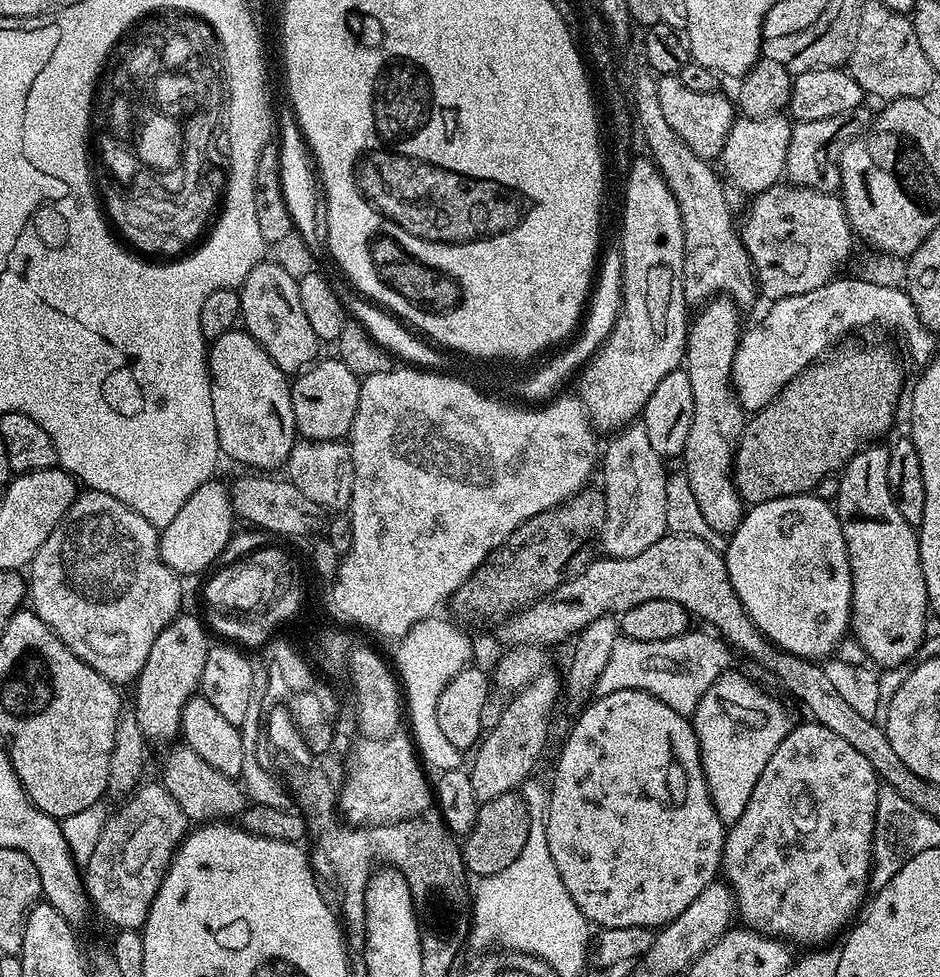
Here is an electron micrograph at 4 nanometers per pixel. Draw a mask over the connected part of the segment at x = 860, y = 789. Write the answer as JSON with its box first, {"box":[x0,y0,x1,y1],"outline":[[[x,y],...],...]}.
{"box":[720,723,882,950],"outline":[[[797,723],[778,750],[770,754],[742,818],[727,829],[720,866],[723,879],[736,897],[739,919],[741,916],[747,927],[761,936],[805,944],[805,949],[812,950],[827,945],[831,936],[839,937],[849,927],[852,912],[861,911],[860,899],[870,888],[872,835],[882,784],[870,762],[850,742],[838,738],[826,726],[807,723]]]}

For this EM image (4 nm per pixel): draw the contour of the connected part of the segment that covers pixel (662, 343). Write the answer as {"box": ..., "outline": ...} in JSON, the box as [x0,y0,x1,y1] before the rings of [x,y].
{"box":[578,159,690,434],"outline":[[[633,159],[628,172],[628,180],[624,188],[624,218],[621,230],[621,262],[623,264],[623,300],[620,306],[620,313],[617,314],[616,325],[612,333],[605,338],[605,342],[595,353],[588,363],[584,364],[580,376],[580,392],[578,399],[584,405],[584,411],[588,413],[588,422],[597,433],[615,434],[626,424],[633,423],[643,413],[646,402],[650,394],[654,394],[654,389],[666,374],[677,371],[684,363],[684,348],[688,345],[688,326],[690,323],[690,308],[684,298],[684,283],[682,282],[682,262],[684,261],[684,231],[682,230],[682,214],[678,210],[678,202],[670,190],[670,186],[662,178],[662,174],[656,169],[656,165],[651,159]]]}

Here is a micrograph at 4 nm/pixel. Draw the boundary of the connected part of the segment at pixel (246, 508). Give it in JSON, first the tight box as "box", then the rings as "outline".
{"box":[230,474,326,536],"outline":[[[248,474],[230,484],[232,511],[276,536],[308,536],[319,533],[326,524],[326,510],[305,498],[287,478],[275,480],[272,474]]]}

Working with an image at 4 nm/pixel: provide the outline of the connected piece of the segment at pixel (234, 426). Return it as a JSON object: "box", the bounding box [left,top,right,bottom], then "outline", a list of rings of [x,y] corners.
{"box":[207,330,298,470],"outline":[[[233,330],[222,334],[218,339],[211,341],[210,347],[207,349],[208,357],[208,375],[212,378],[212,401],[214,402],[214,426],[218,434],[218,442],[220,443],[221,453],[225,457],[229,456],[232,460],[237,460],[240,464],[249,464],[252,470],[276,470],[279,466],[287,465],[290,450],[296,445],[298,433],[296,431],[296,423],[294,422],[294,406],[290,402],[289,377],[278,366],[274,366],[274,362],[270,358],[270,354],[266,354],[266,350],[262,350],[262,346],[256,341],[250,333],[243,330]]]}

